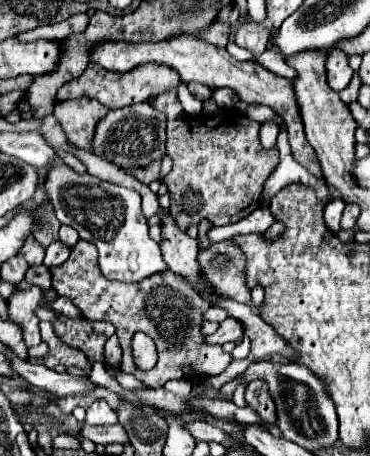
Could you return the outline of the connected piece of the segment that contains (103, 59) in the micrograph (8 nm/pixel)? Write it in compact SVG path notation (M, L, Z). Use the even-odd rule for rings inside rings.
M178 35L178 37L170 37L166 41L158 41L158 43L102 41L90 49L90 63L96 63L108 71L118 71L118 73L132 71L134 67L144 65L144 63L164 63L164 65L176 69L184 83L196 81L196 83L208 85L210 89L230 87L248 105L268 105L288 125L288 137L290 137L290 147L292 147L294 159L314 176L320 178L323 175L316 153L305 137L304 125L302 125L302 117L298 115L298 101L294 95L292 83L288 79L282 79L282 77L270 73L268 69L264 69L262 65L258 65L254 61L236 61L226 49L200 41L192 35Z

